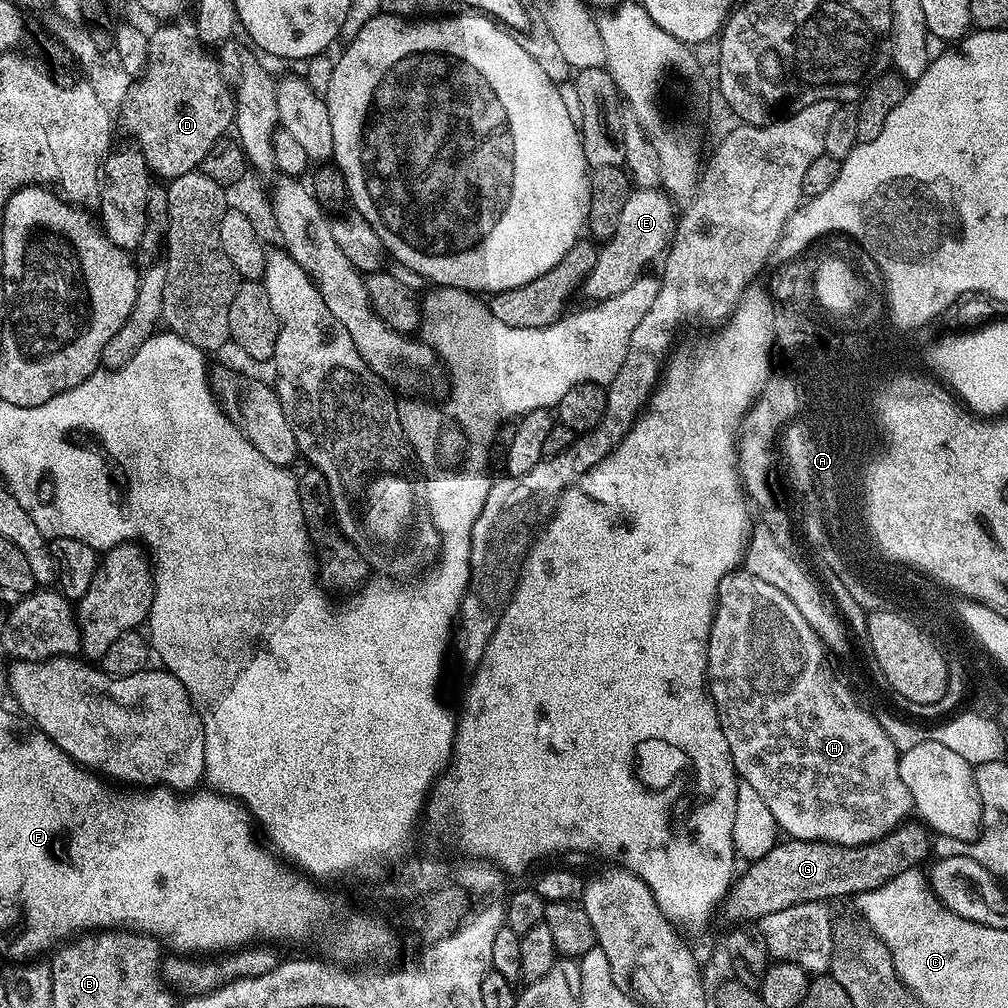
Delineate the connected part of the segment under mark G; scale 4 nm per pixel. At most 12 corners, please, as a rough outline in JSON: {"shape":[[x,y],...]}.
{"shape":[[929,829],[858,846],[791,838],[751,861],[722,901],[744,926],[920,868]]}

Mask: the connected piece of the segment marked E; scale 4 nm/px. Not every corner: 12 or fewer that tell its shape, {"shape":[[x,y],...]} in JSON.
{"shape":[[659,188],[628,193],[583,295],[630,290],[665,255],[678,208]]}

